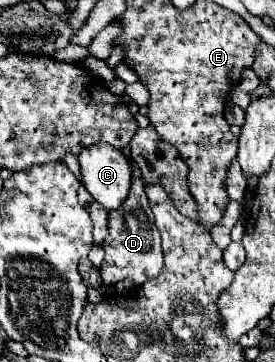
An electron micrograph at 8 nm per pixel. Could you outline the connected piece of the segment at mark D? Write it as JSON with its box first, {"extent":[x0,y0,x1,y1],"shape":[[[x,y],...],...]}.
{"extent":[101,163,163,287],"shape":[[[133,163],[133,187],[125,203],[109,213],[109,235],[103,241],[105,259],[101,263],[101,277],[105,285],[115,285],[121,279],[131,279],[137,287],[147,283],[147,279],[155,279],[163,269],[163,249],[161,249],[161,235],[155,227],[153,211],[149,207],[145,195],[145,183],[141,179],[139,167]]]}

